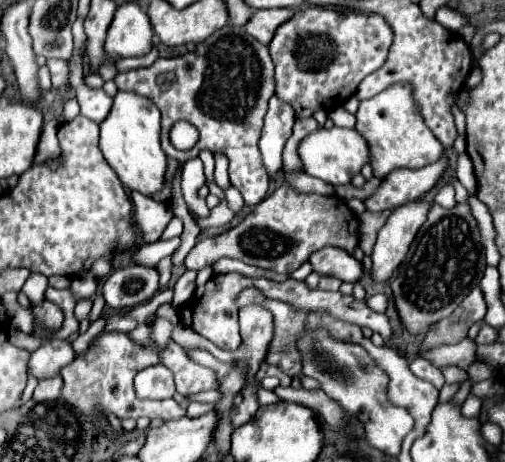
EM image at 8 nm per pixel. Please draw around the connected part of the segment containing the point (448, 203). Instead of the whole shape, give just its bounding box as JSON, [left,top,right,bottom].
[434,185,456,207]

